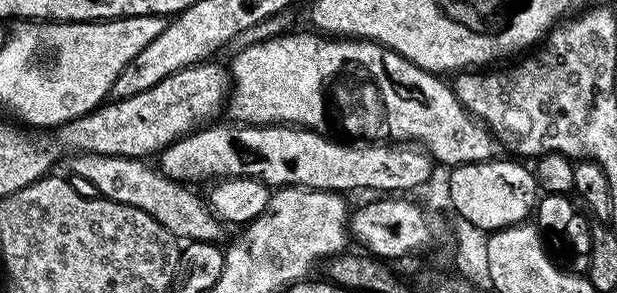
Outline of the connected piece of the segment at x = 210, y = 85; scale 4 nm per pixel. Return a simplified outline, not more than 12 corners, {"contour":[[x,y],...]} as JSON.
{"contour":[[205,61],[62,124],[69,153],[143,160],[223,104]]}

